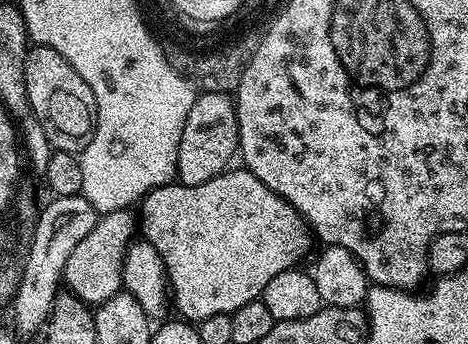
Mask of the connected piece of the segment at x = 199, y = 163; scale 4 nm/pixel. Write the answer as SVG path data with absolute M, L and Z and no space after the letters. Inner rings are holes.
M208 91L197 94L194 105L184 122L180 143L174 148L174 175L179 182L188 187L202 185L215 175L229 170L228 163L238 155L238 117L236 105L231 94Z

